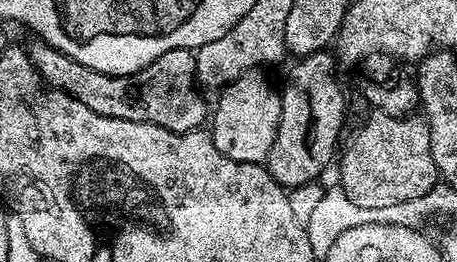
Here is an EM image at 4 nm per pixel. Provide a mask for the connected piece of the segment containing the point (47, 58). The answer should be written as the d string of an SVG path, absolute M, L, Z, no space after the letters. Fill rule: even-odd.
M37 38L25 45L34 69L51 89L66 92L72 99L84 102L88 110L104 114L108 118L124 118L132 122L148 122L164 126L173 132L193 132L201 129L208 120L208 104L202 101L203 93L196 85L196 62L194 52L189 48L177 48L160 54L148 66L131 76L113 76L92 70L48 46Z

